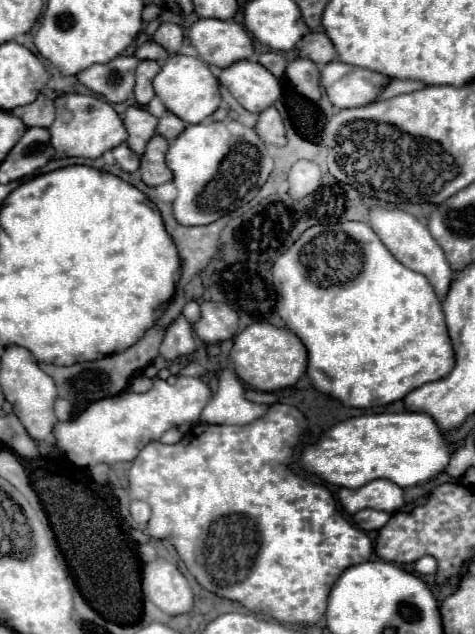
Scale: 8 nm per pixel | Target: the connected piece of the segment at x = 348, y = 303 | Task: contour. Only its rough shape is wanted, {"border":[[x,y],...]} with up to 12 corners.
{"border":[[367,223],[273,265],[313,387],[389,405],[453,369],[439,297]]}

